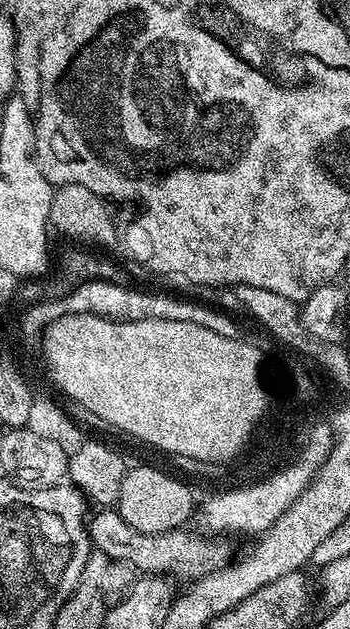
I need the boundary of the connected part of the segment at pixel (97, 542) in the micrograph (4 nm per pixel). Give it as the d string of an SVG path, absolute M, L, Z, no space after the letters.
M101 507L98 513L88 518L89 539L93 549L103 551L110 561L126 561L145 575L168 575L170 578L205 577L217 569L230 564L229 549L221 542L200 532L188 533L188 528L172 529L166 533L144 533L135 531L122 519L113 507Z

